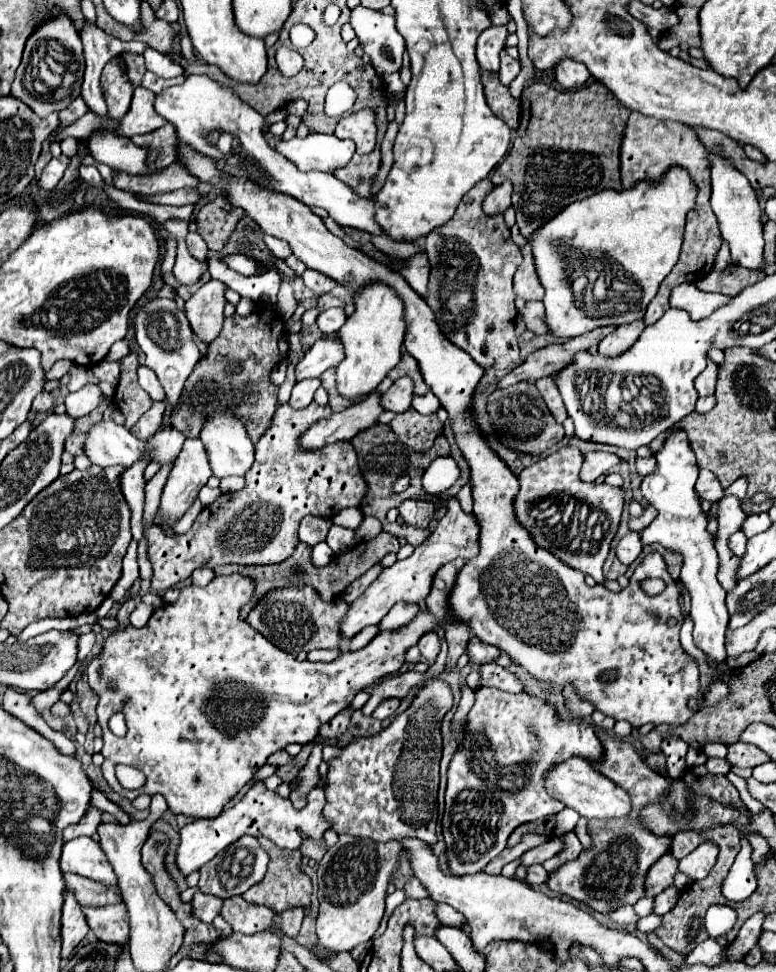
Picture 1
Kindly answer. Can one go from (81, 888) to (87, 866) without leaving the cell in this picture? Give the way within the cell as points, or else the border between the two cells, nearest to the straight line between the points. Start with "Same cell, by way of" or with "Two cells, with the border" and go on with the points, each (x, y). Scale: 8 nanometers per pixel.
Two cells, with the border (63, 872), (74, 873), (75, 875), (82, 876), (82, 878), (92, 879), (94, 882), (102, 883), (102, 886), (106, 886), (107, 889), (115, 890)

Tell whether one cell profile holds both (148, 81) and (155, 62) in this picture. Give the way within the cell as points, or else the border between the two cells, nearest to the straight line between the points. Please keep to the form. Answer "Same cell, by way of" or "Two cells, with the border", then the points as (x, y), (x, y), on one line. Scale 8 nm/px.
Two cells, with the border (148, 71), (152, 71), (156, 75), (166, 79), (174, 78), (184, 74)

